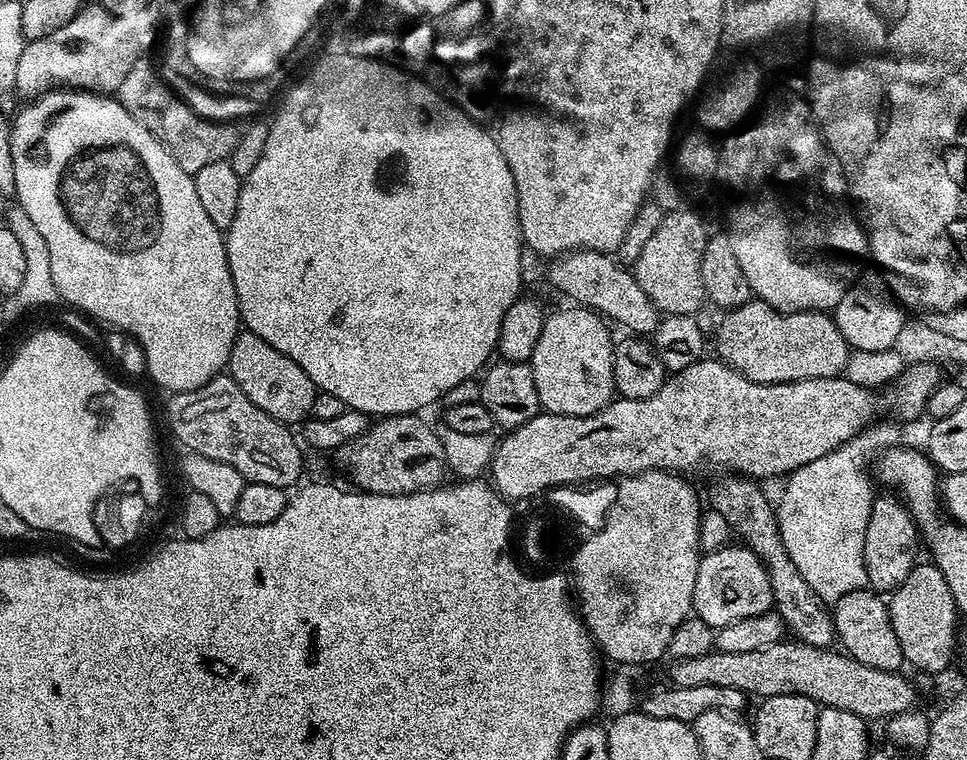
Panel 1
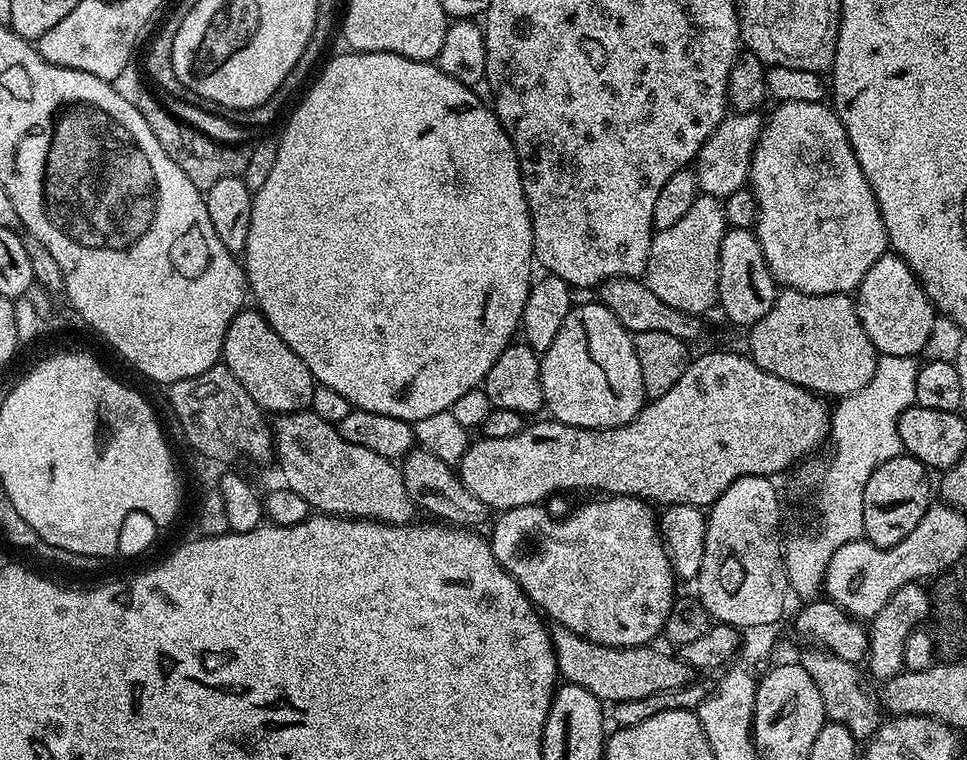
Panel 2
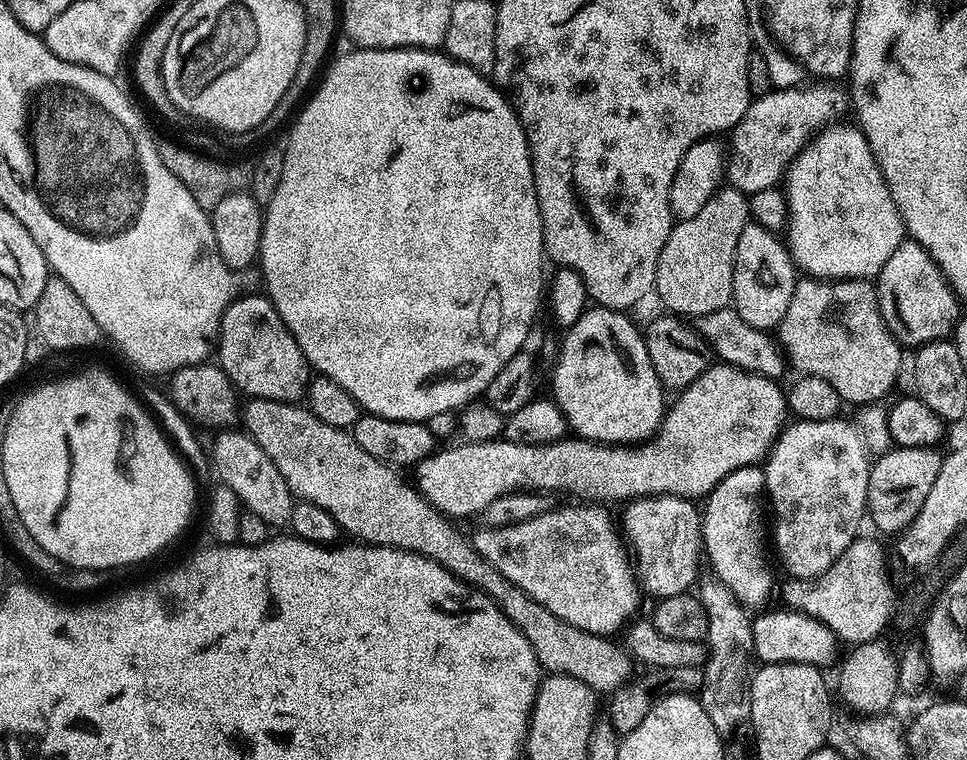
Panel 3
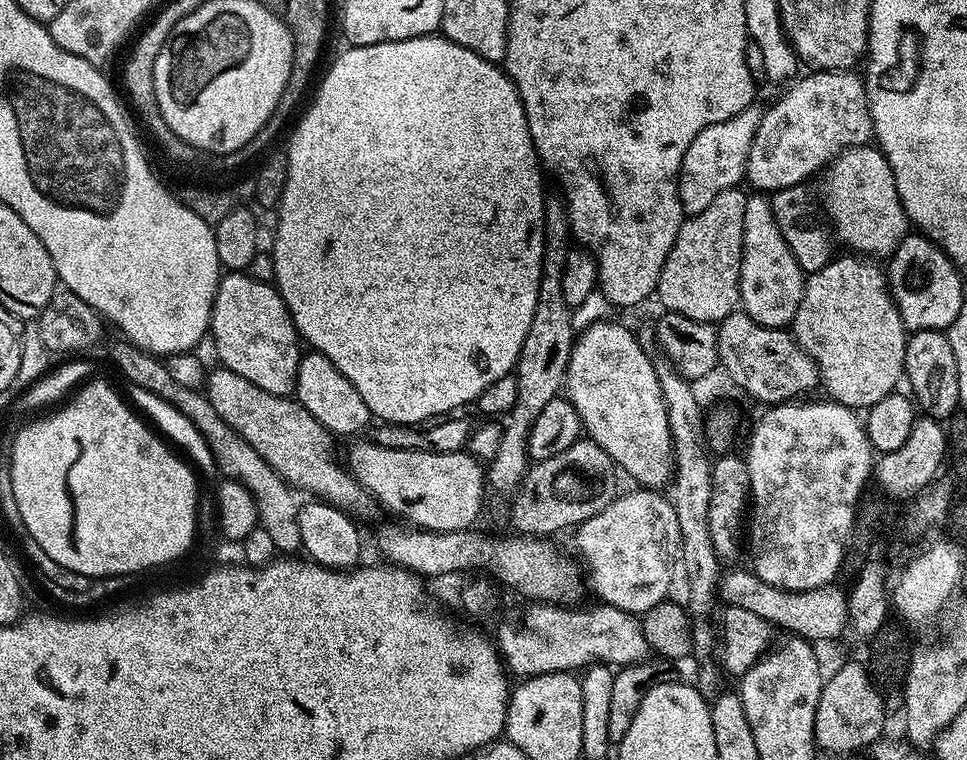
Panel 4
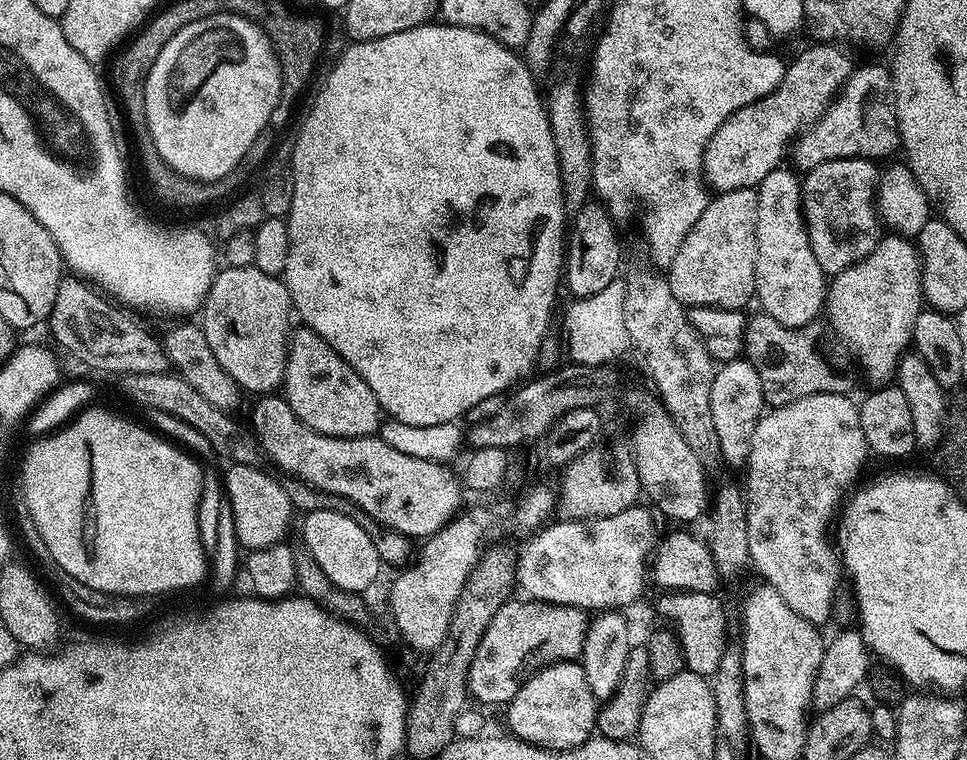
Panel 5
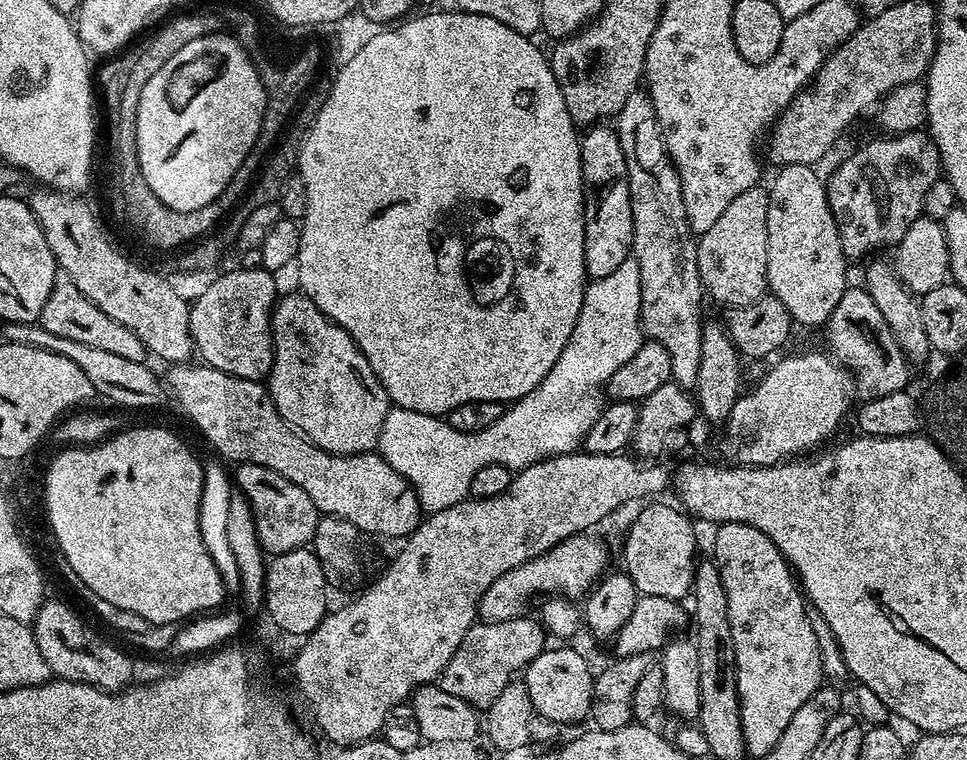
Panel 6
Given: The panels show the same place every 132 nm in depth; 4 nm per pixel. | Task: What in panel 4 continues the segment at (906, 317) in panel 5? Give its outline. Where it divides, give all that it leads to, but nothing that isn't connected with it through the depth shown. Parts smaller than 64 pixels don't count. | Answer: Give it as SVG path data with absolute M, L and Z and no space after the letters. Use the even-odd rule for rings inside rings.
M856 254L844 255L848 256L837 255L835 258L829 260L826 266L822 266L822 270L807 273L804 282L804 297L798 306L796 316L791 322L790 331L799 344L806 350L806 354L810 354L810 358L815 362L817 368L819 368L823 387L828 387L829 393L827 392L827 395L831 397L835 403L846 406L847 408L853 410L867 410L874 407L878 402L882 402L882 398L886 398L891 392L897 391L897 389L901 387L900 380L902 384L906 376L904 359L906 358L906 346L908 345L910 333L902 322L896 301L892 298L892 290L888 286L888 277L885 269L881 267L881 265L879 268L879 266L876 265L879 263L877 263L875 259L861 258Z

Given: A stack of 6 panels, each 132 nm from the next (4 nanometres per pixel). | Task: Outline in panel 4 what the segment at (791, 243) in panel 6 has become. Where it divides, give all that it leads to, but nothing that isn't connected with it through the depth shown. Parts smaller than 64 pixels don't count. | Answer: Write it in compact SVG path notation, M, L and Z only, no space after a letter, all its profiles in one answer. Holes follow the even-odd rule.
M764 194L749 195L740 267L742 311L762 326L787 329L804 297L805 279L806 274L800 268L796 255L790 250L786 238L782 238L782 230L778 230L771 199Z

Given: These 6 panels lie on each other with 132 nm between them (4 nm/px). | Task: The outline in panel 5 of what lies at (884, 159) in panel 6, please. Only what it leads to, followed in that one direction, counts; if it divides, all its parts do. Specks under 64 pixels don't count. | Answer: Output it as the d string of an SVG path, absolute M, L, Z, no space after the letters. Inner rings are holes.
M859 156L858 158L827 160L826 162L822 162L818 166L807 169L807 171L803 173L802 187L804 189L804 218L808 225L808 237L810 238L810 242L812 243L814 254L818 258L818 266L822 266L825 277L831 278L837 276L838 274L842 274L842 272L847 268L854 266L858 262L862 262L862 260L866 258L869 254L871 254L873 250L875 250L875 248L878 246L878 242L880 241L880 237L882 235L882 229L880 229L880 226L882 228L882 219L880 217L880 210L878 207L878 189L880 186L882 172L881 169L878 170L876 168L879 168L877 161L863 160Z

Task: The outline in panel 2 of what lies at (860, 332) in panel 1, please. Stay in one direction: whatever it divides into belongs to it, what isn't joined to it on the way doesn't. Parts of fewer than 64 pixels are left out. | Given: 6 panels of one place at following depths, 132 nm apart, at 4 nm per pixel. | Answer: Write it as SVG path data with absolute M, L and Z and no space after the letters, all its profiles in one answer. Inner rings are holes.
M886 254L878 258L878 262L866 270L866 278L862 278L854 299L862 330L866 330L866 338L870 338L880 356L919 357L920 351L927 349L938 313L919 278L902 257Z

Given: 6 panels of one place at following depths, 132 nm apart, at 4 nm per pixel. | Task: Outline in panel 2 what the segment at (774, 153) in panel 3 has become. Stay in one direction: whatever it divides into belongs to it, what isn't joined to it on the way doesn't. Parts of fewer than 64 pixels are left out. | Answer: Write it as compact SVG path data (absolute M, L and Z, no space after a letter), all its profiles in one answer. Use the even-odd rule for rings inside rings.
M738 112L725 115L724 121L702 142L700 153L694 161L694 171L698 177L698 188L705 196L712 196L718 201L725 201L730 194L749 183L748 175L752 165L752 155L760 137L762 127L761 113Z

